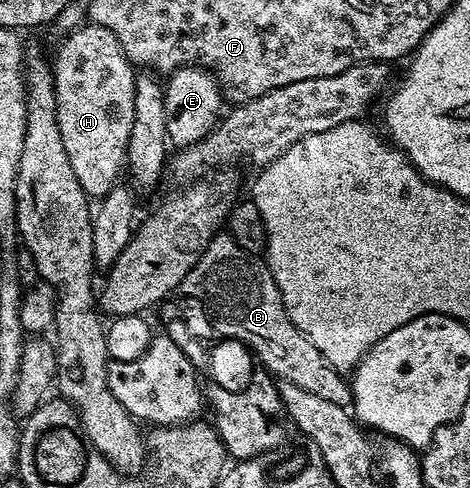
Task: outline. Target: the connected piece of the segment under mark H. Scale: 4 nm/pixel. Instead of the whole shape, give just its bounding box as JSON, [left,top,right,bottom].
[53,22,136,198]

